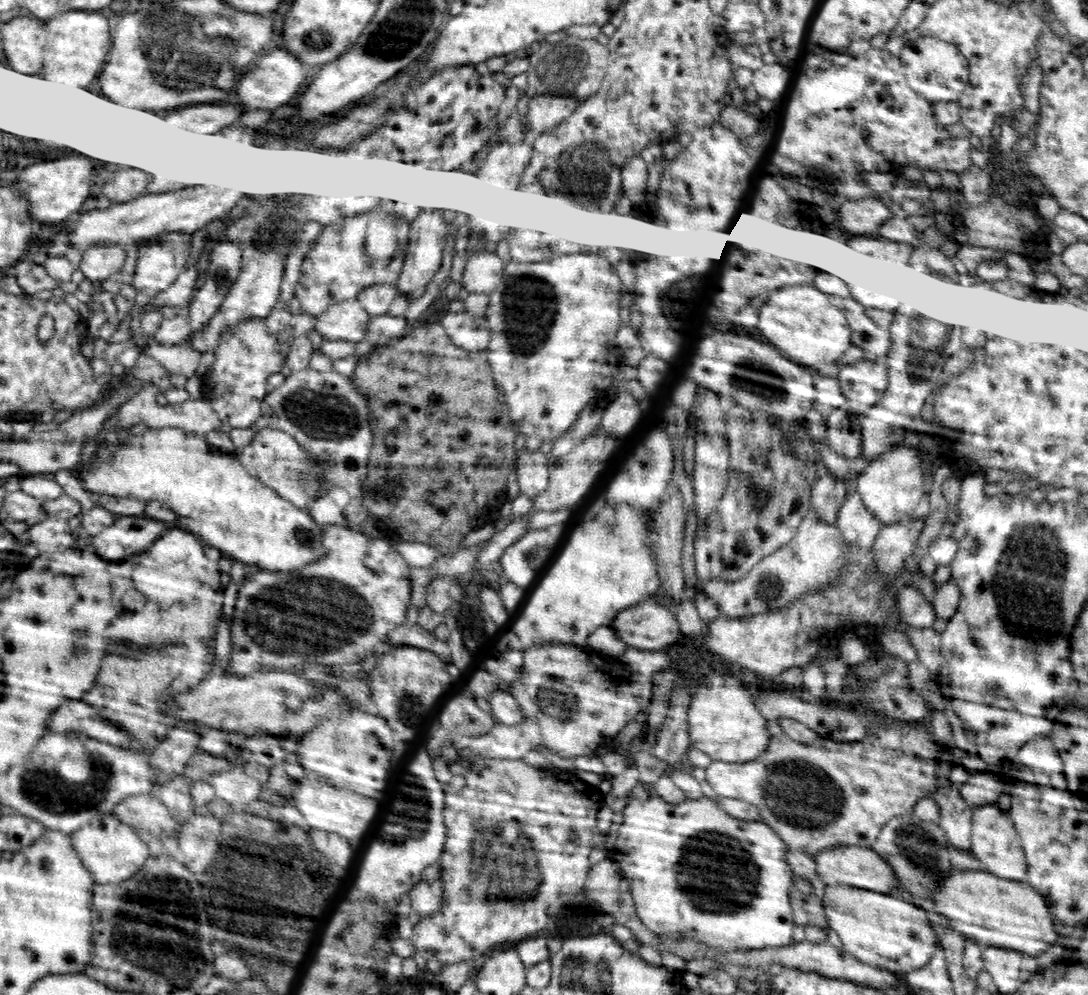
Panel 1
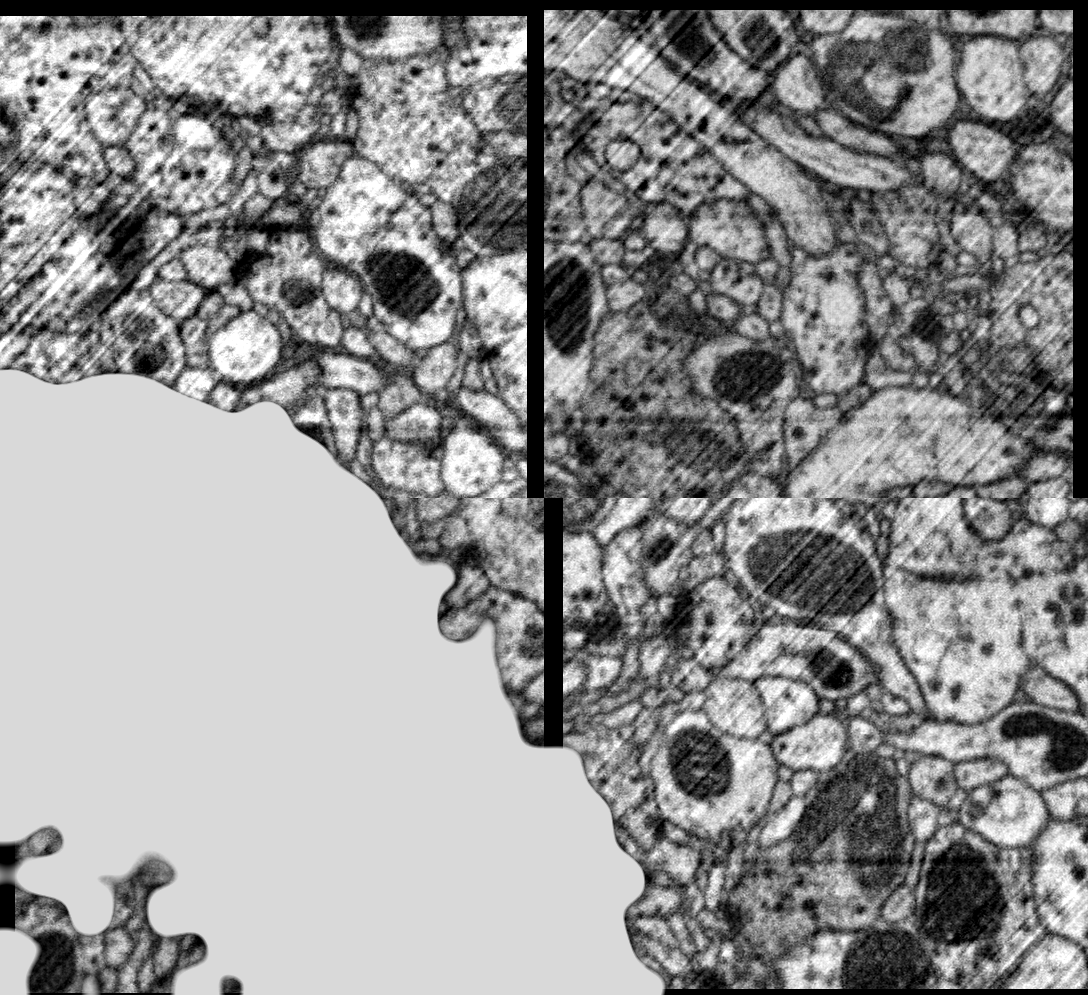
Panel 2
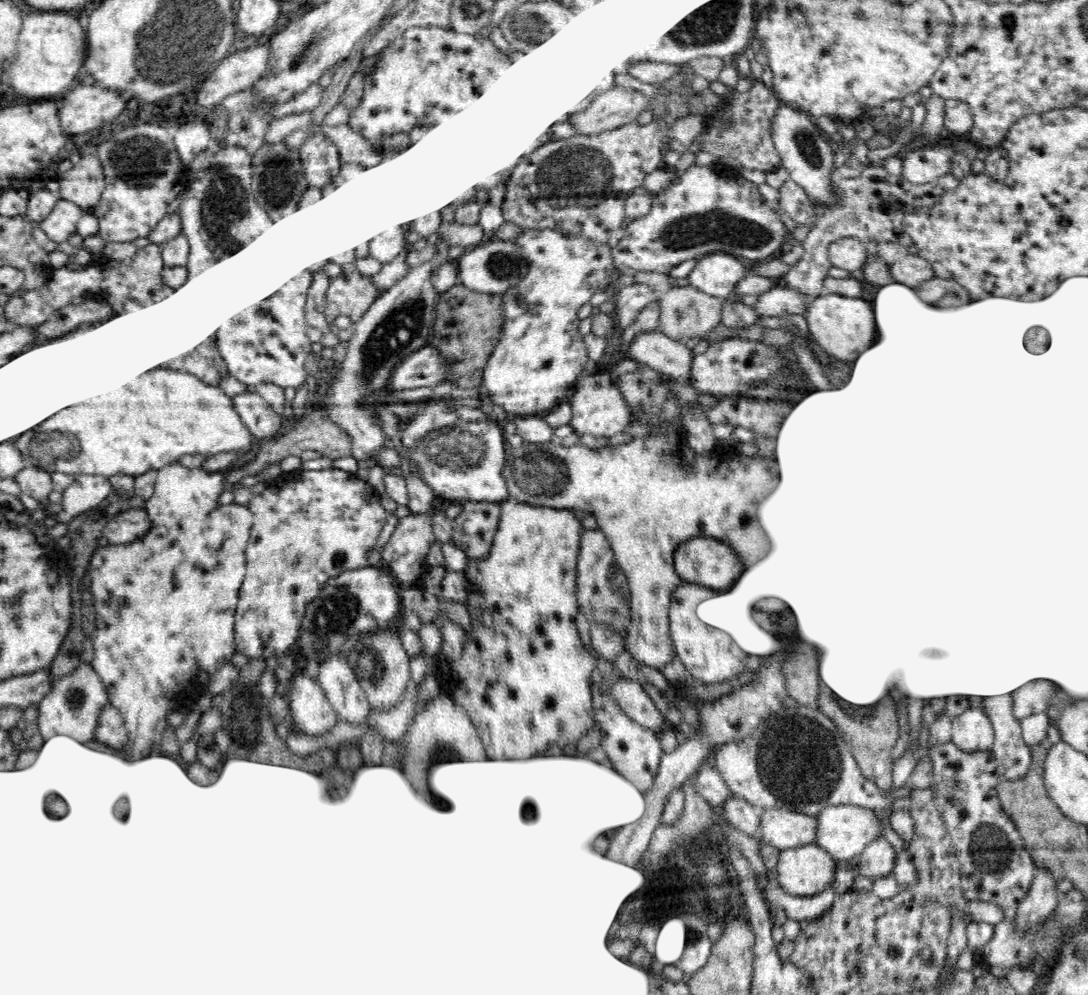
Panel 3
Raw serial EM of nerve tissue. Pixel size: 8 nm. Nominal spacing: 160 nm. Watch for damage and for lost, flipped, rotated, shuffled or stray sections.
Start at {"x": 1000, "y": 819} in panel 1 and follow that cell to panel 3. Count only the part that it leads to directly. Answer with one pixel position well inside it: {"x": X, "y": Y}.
{"x": 971, "y": 731}

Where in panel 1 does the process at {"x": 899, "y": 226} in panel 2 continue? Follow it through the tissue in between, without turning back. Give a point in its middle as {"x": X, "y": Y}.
{"x": 161, "y": 261}

